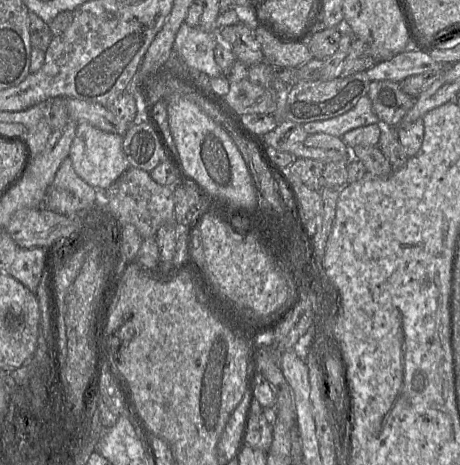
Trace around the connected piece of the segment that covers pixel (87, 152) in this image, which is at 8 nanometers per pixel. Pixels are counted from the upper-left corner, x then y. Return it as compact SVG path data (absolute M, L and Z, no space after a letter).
M86 122L78 123L68 157L79 177L97 191L104 191L130 167L122 145L121 135L104 132Z

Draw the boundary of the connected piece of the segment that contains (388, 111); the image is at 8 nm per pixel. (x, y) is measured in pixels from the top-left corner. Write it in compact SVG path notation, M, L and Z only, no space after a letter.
M391 80L371 81L367 95L380 121L390 126L398 126L415 104L415 98L403 92L399 82Z

